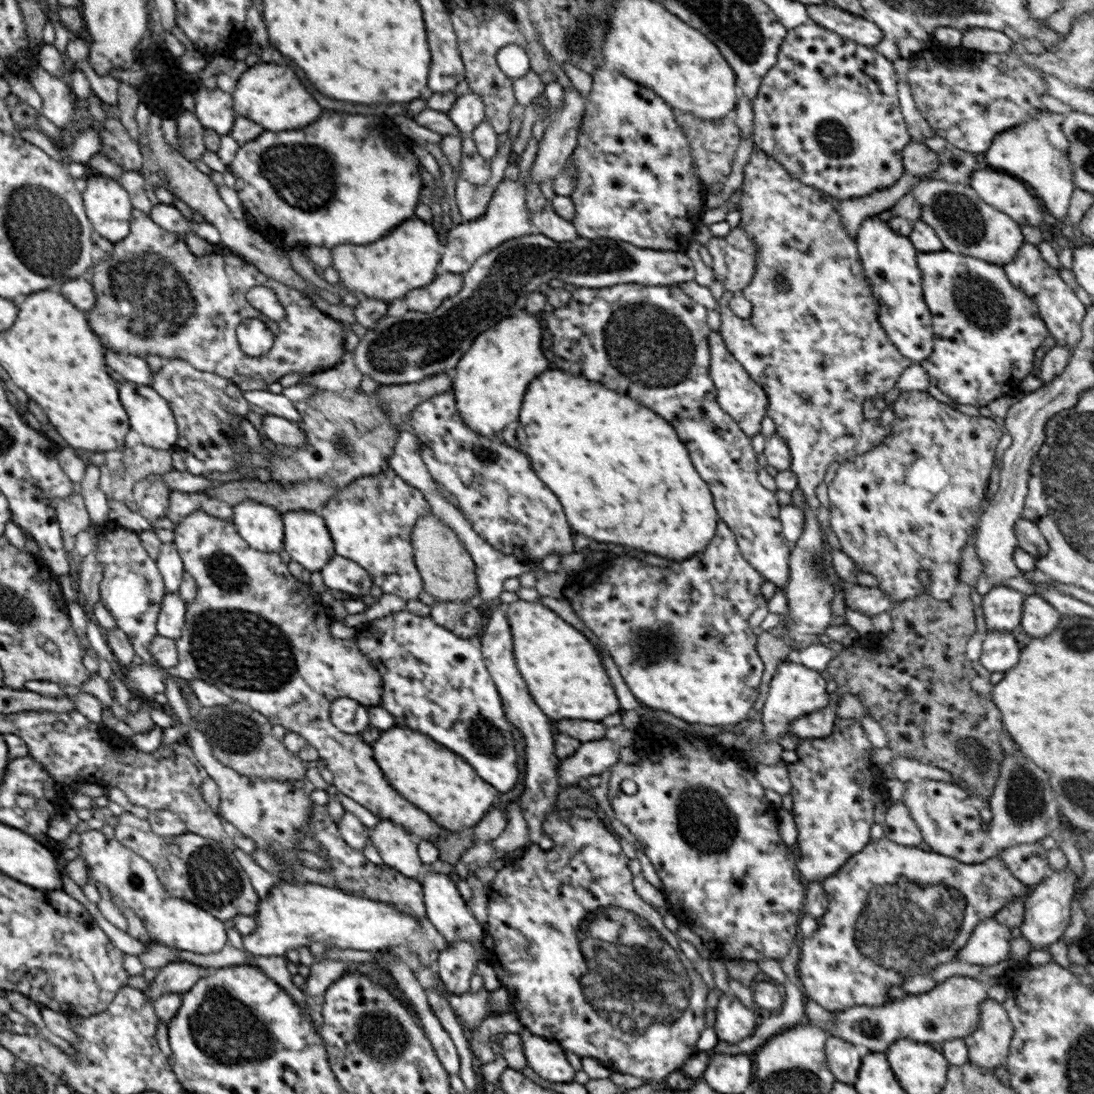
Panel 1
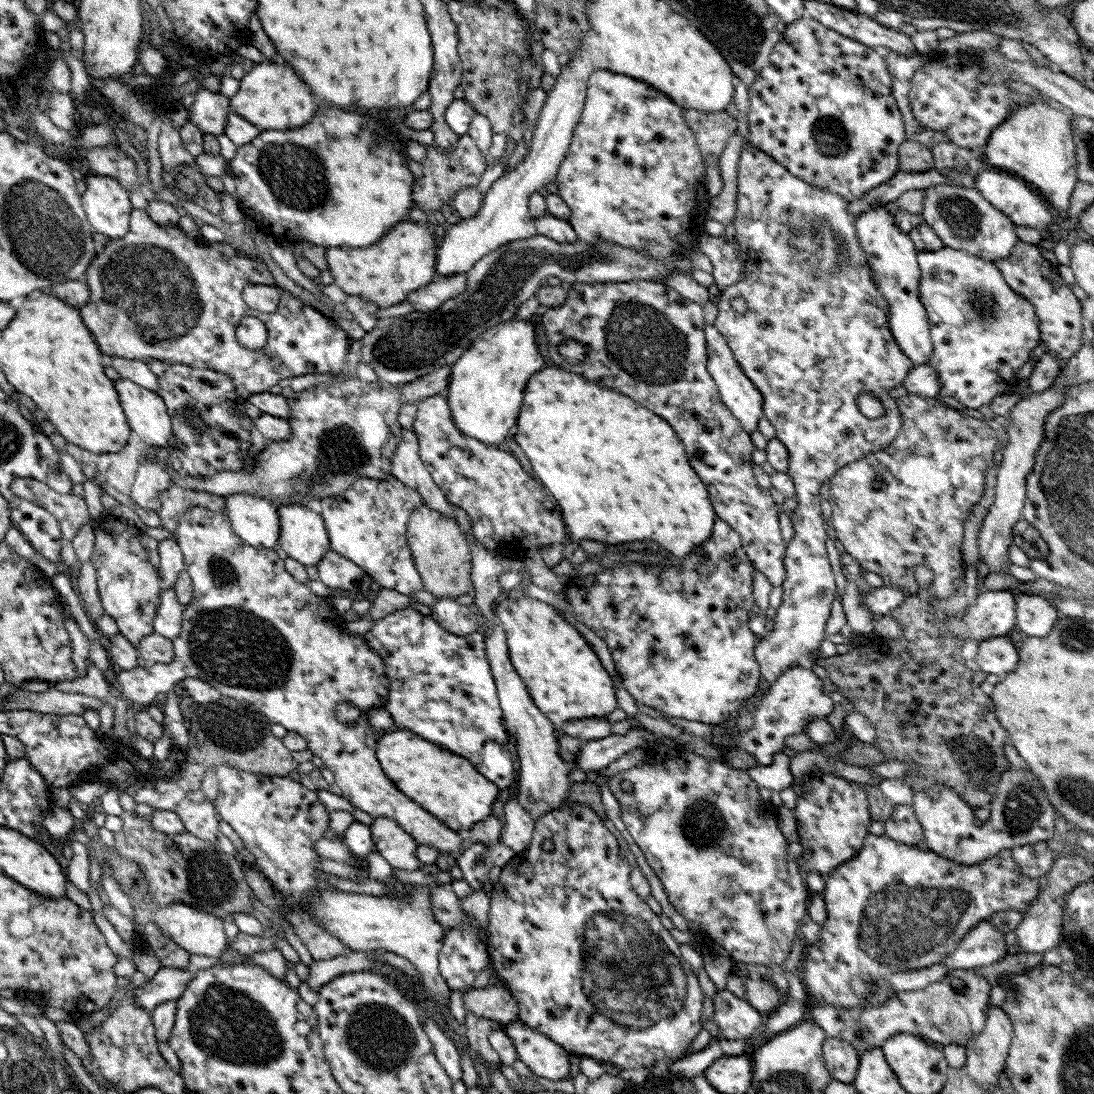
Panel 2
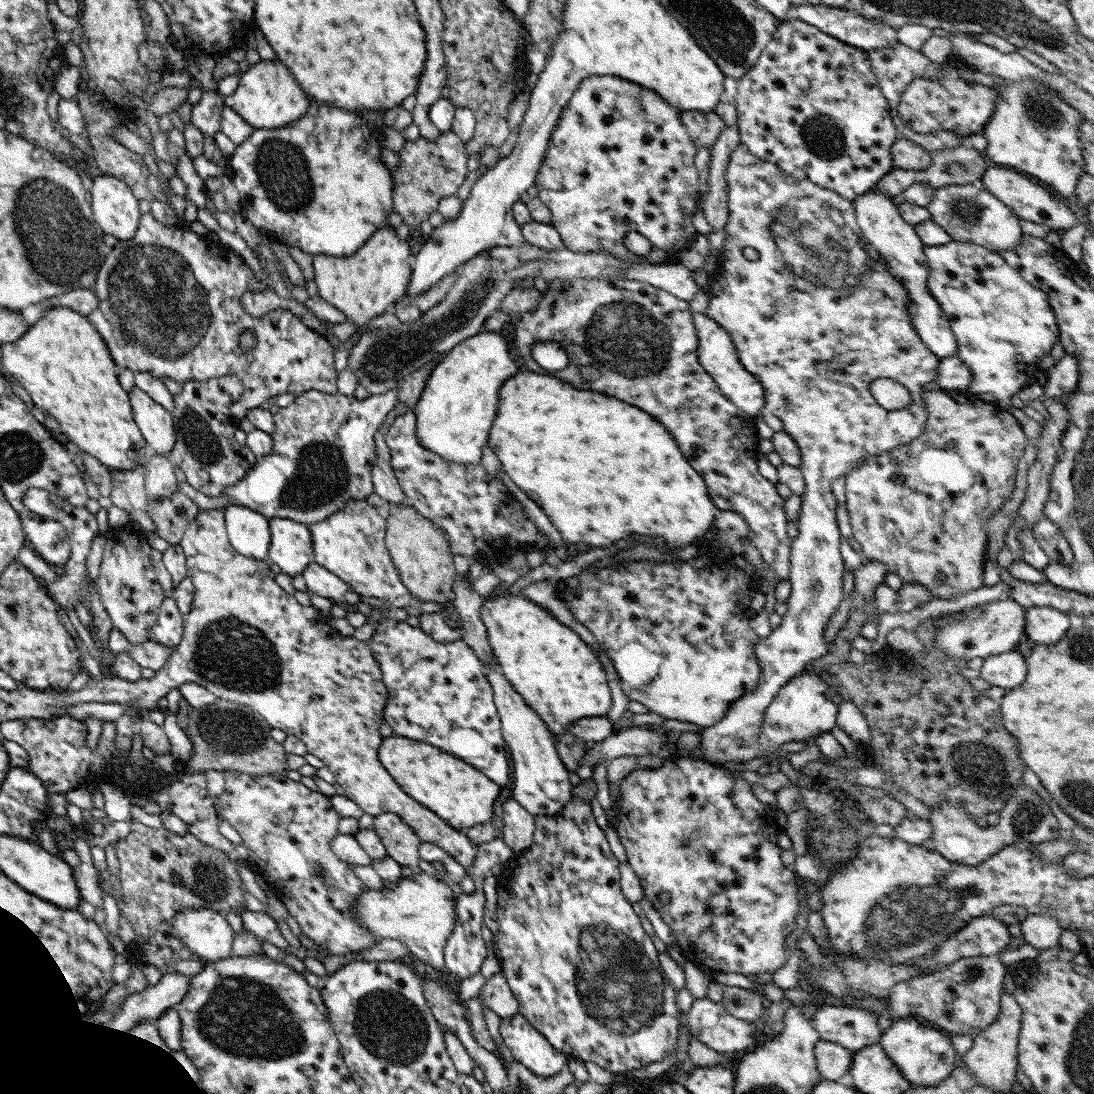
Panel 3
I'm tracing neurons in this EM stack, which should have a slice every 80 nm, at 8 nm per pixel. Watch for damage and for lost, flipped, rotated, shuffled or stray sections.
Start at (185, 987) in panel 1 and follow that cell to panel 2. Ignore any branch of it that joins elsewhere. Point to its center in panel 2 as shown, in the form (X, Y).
(168, 986)

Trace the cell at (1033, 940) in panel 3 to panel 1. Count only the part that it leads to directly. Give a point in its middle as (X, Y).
(1047, 911)

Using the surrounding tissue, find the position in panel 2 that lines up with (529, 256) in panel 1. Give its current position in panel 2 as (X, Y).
(529, 256)

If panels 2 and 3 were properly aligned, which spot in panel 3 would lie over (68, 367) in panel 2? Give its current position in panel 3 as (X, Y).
(86, 378)

